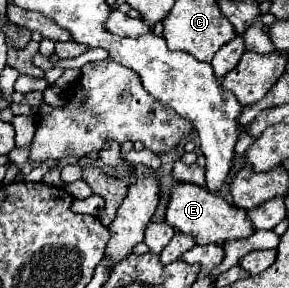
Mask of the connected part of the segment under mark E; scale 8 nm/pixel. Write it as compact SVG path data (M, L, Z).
M176 183L172 187L164 221L172 225L174 229L194 237L196 245L210 245L210 243L222 245L224 241L230 241L230 239L244 239L254 231L244 209L234 207L226 203L220 195L210 193L208 189L190 185L190 183Z

